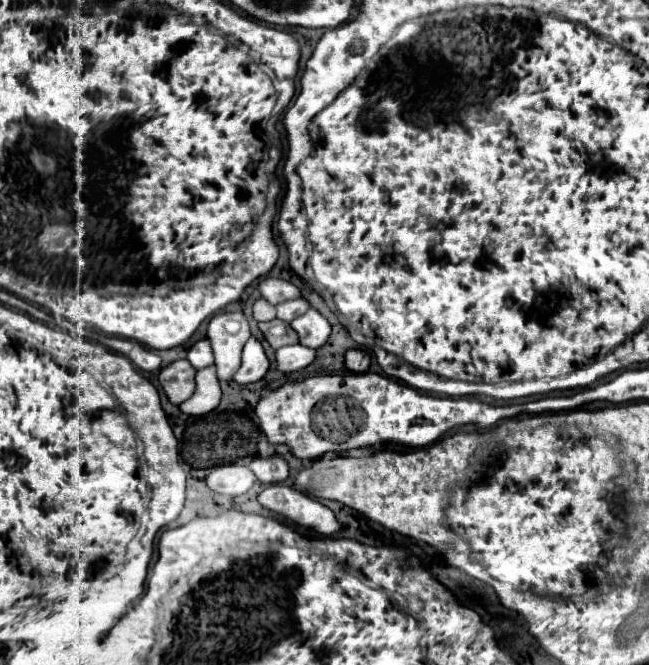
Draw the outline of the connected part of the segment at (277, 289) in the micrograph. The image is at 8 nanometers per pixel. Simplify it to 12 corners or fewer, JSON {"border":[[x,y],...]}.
{"border":[[280,277],[258,283],[272,305],[300,297],[300,289]]}

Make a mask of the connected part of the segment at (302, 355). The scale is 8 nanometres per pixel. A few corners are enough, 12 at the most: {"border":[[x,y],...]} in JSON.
{"border":[[286,345],[276,351],[276,367],[294,373],[310,365],[316,349]]}

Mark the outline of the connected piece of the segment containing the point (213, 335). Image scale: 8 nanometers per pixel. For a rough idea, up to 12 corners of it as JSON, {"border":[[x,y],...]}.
{"border":[[242,311],[218,313],[208,325],[218,379],[242,363],[250,327]]}

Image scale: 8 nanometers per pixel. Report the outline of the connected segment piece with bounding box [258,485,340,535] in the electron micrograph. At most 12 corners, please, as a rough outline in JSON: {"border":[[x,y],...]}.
{"border":[[288,485],[258,495],[266,509],[320,535],[340,529],[326,505]]}

